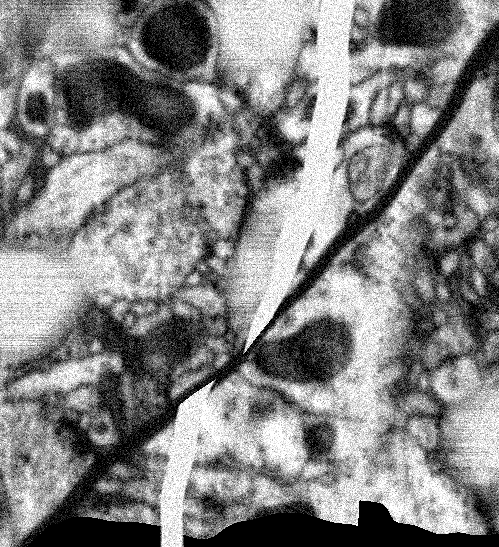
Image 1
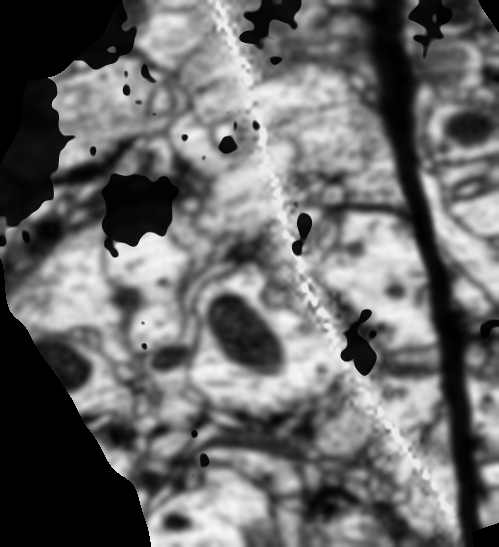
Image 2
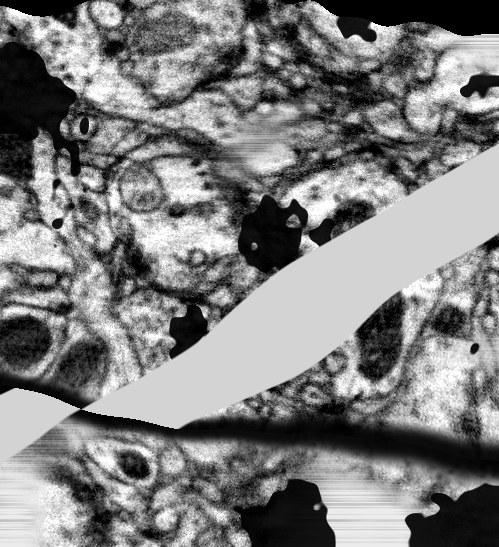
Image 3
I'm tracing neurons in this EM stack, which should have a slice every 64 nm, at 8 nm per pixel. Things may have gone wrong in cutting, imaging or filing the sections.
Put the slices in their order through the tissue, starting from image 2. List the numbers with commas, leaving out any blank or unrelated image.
2, 3, 1

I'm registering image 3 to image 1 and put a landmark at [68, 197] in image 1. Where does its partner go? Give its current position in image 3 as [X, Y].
[211, 447]

